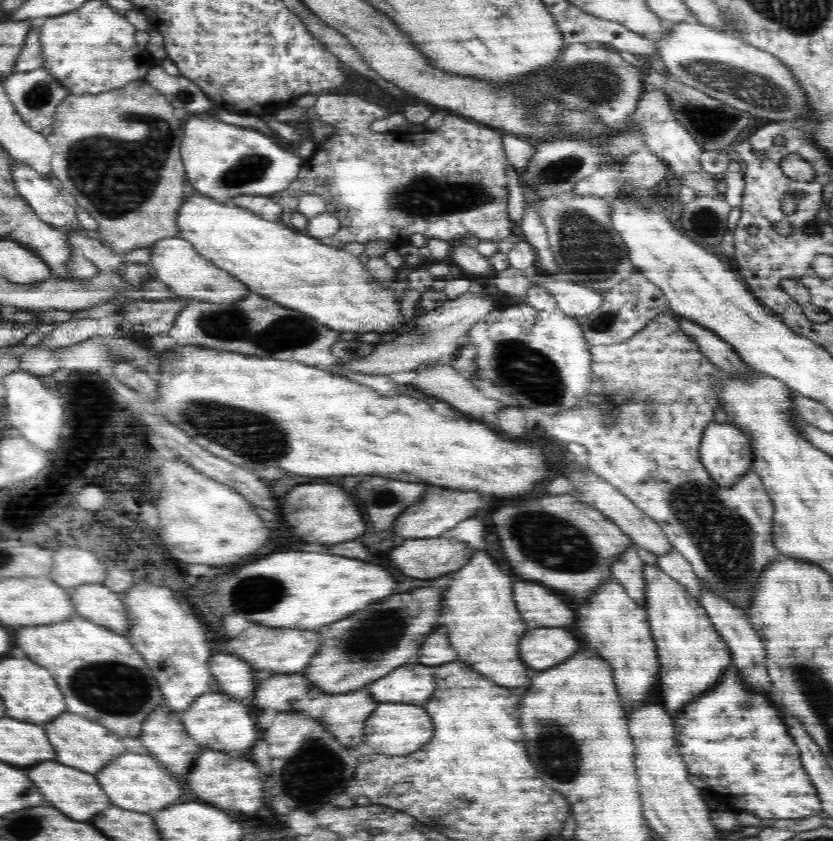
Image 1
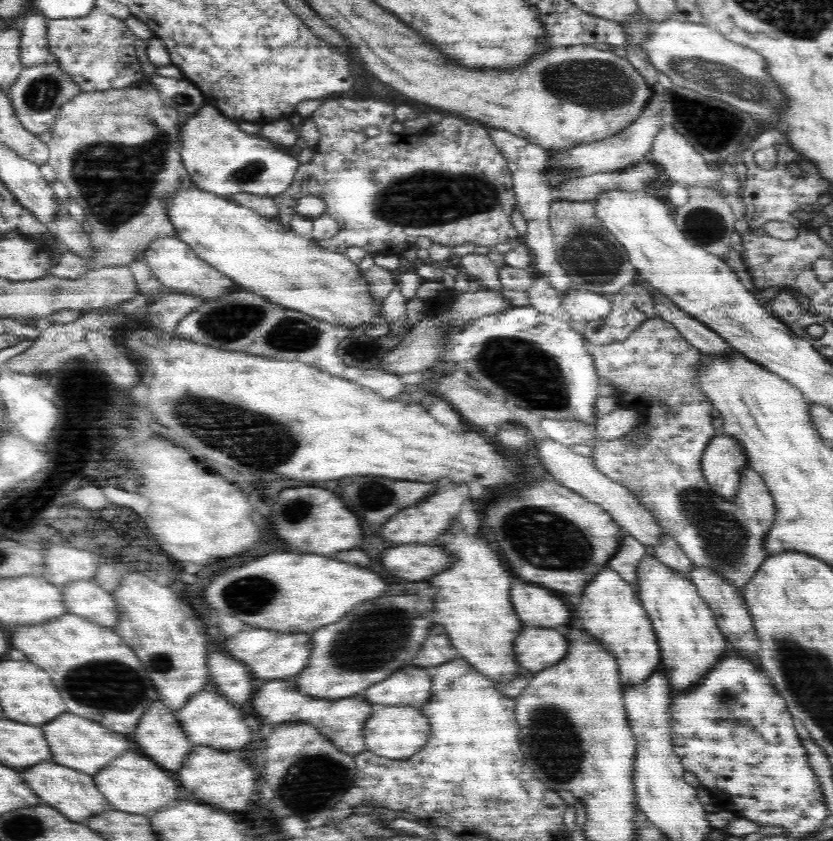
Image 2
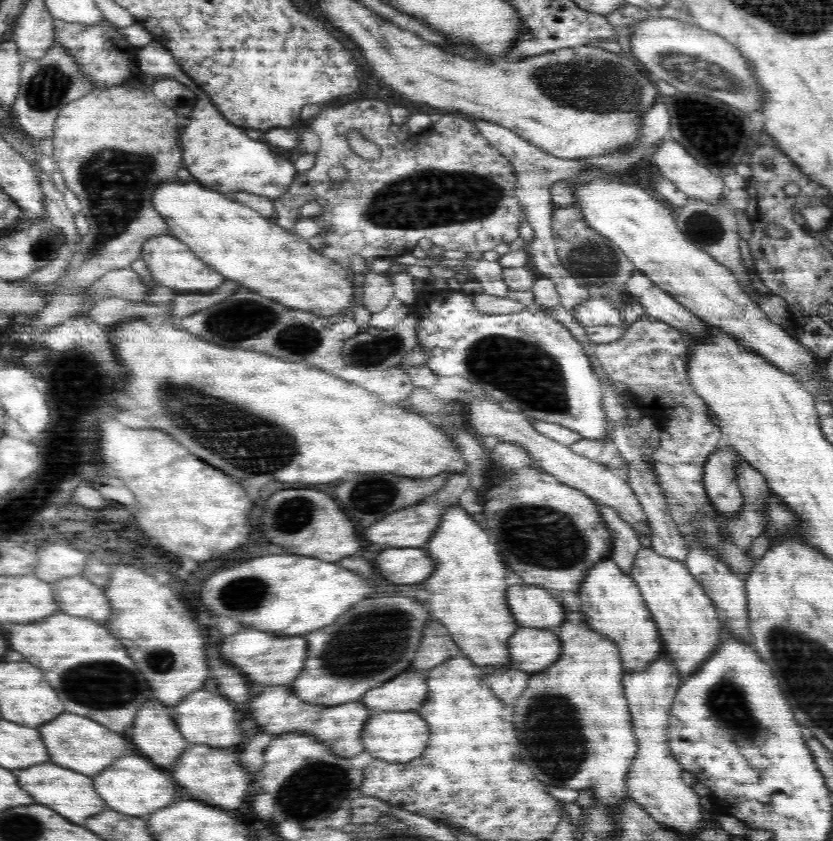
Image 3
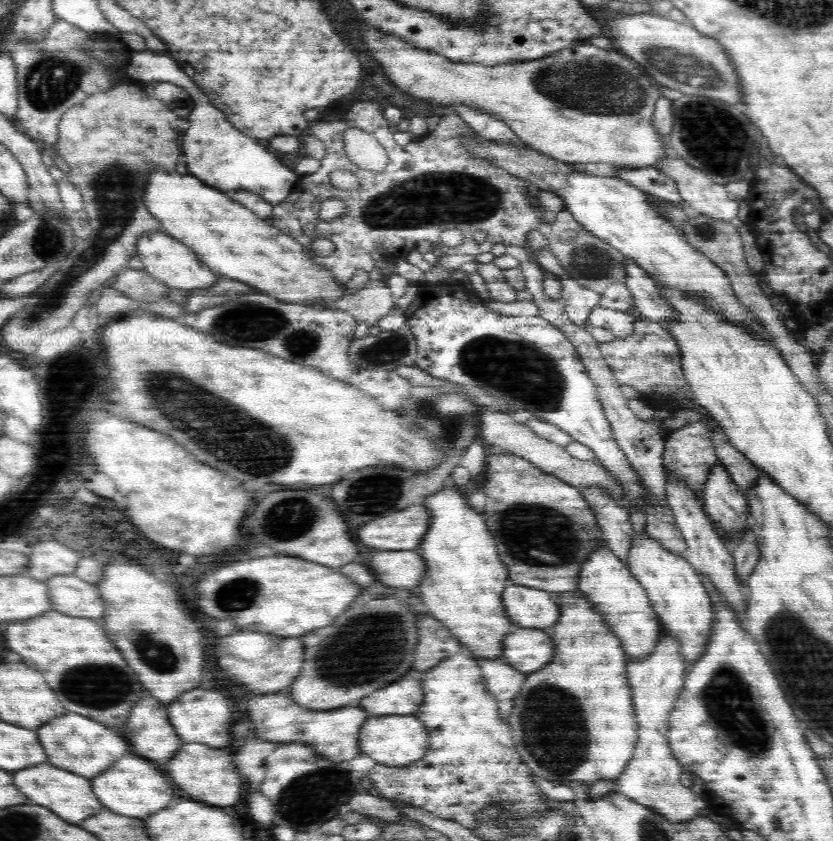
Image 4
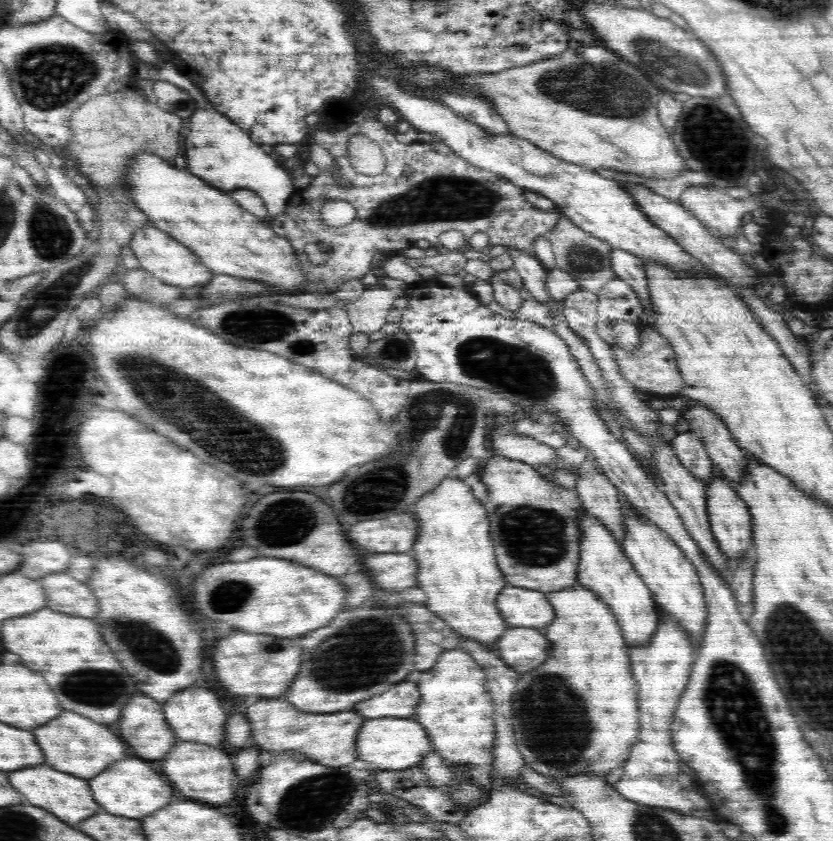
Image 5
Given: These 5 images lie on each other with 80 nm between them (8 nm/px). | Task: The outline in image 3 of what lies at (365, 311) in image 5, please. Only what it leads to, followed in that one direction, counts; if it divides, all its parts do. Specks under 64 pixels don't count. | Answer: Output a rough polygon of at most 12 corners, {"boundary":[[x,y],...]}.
{"boundary":[[386,273],[365,275],[364,308],[372,315],[386,309],[394,287]]}

